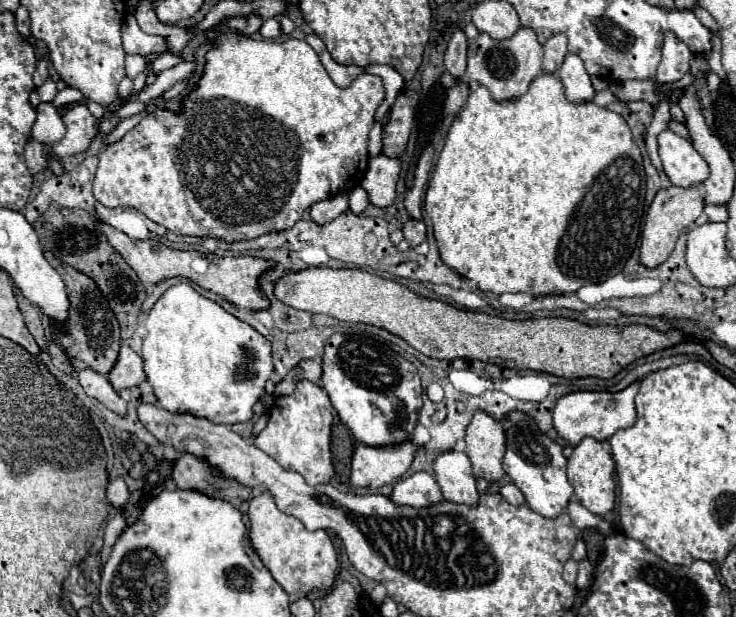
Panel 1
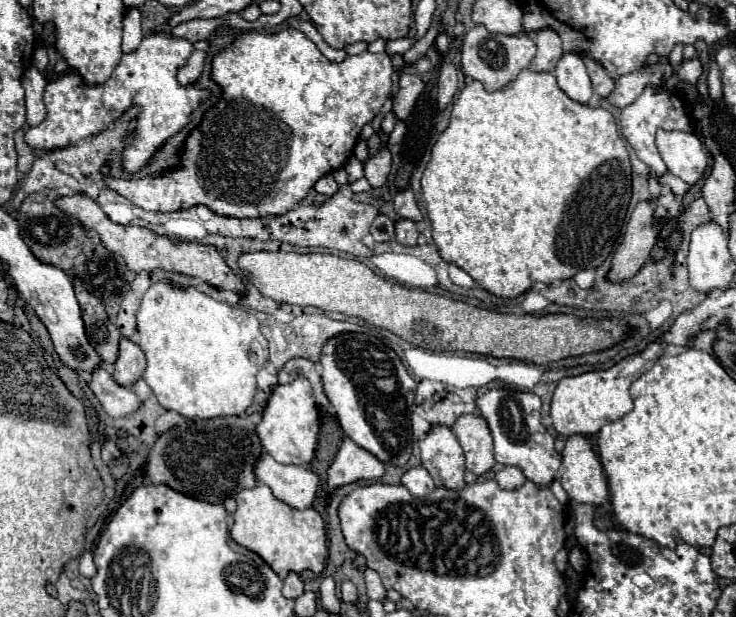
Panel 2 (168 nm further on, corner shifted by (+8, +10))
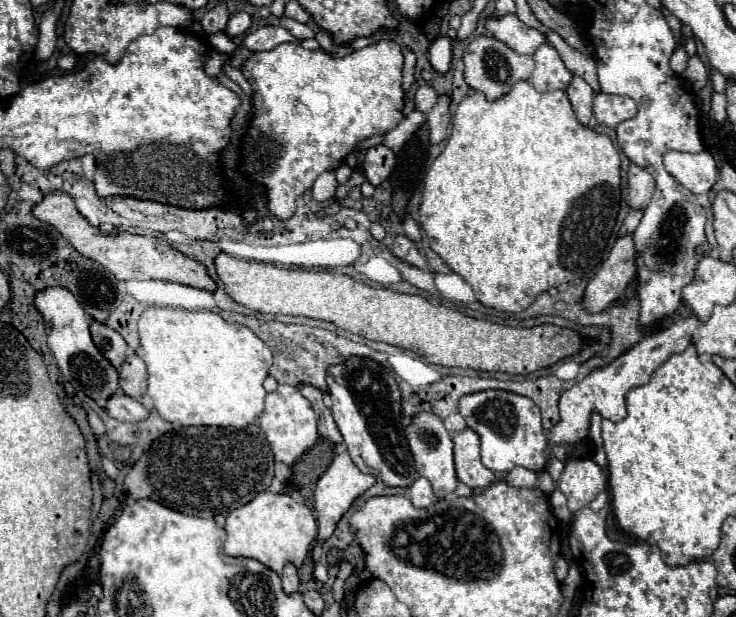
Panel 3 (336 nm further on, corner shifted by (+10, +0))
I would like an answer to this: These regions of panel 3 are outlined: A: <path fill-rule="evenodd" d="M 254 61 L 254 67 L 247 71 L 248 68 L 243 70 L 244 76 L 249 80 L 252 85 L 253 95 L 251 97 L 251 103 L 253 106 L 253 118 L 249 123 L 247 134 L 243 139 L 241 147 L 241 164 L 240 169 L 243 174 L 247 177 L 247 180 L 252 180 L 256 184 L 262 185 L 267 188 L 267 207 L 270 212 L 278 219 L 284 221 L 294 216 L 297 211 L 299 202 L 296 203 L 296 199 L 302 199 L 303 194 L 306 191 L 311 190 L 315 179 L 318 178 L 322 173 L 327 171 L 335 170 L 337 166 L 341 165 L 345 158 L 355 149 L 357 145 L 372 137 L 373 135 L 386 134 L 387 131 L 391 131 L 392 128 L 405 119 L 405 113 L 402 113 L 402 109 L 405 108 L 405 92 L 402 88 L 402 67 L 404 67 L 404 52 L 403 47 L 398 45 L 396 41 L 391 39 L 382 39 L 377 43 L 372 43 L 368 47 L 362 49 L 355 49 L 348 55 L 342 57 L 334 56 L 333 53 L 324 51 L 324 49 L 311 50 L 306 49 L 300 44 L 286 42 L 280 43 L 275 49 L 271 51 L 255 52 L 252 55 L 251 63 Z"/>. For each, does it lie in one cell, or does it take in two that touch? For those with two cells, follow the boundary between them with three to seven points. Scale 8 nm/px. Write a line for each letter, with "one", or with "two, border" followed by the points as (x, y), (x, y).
A: one

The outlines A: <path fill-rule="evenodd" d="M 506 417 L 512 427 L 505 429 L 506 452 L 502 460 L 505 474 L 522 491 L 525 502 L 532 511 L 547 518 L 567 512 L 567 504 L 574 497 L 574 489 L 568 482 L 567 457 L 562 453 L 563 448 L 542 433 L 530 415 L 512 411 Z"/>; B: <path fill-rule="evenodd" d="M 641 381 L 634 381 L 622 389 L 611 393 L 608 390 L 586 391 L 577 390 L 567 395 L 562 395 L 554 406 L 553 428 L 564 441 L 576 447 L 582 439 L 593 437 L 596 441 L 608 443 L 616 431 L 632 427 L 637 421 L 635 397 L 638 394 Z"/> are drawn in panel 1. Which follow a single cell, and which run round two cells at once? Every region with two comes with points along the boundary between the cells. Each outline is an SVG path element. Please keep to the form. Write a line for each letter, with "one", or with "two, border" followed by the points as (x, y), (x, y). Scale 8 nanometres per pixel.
A: one
B: one

